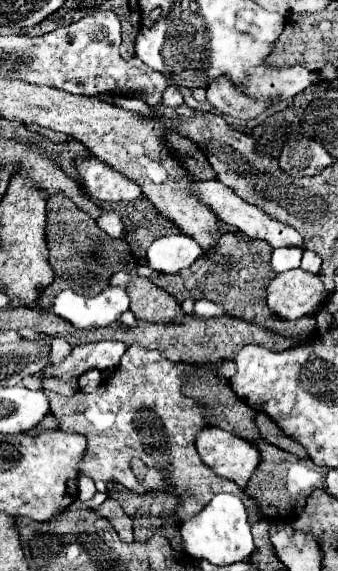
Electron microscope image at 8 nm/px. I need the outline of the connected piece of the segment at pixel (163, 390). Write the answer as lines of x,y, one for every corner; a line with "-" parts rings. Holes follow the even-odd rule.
132,345
124,353
118,369
120,373
102,381
94,393
76,391
72,397
62,397
46,391
52,415
60,421
60,427
68,433
84,435
88,441
78,471
94,481
116,481
134,493
164,491
174,497
190,493
202,505
206,505
216,493
236,493
246,503
248,523
254,525
260,521
264,515
258,501
248,497
236,483
212,473
212,469
208,469
196,453
196,433
208,425
200,405
194,399
184,397
180,391
192,365
172,363
166,361
160,351
148,351
-
134,457
142,459
146,465
146,477
142,483
136,481
136,475
130,469
130,461

